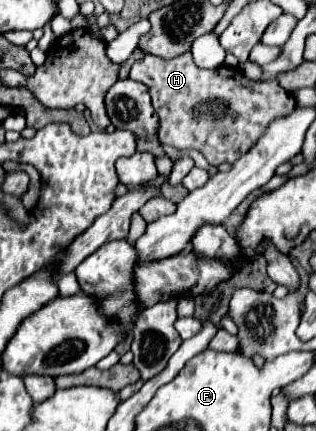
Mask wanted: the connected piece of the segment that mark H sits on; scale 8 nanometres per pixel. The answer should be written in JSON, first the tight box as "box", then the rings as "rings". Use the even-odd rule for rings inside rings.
{"box":[130,52,296,166],"rings":[[[190,52],[172,60],[144,54],[142,60],[132,66],[130,78],[146,84],[150,90],[152,108],[160,118],[160,142],[180,150],[194,148],[212,166],[236,162],[236,158],[246,154],[264,134],[270,120],[296,108],[294,94],[284,90],[278,82],[256,82],[246,78],[240,70],[226,66],[202,70],[194,64]],[[208,102],[214,102],[214,106],[206,106]],[[214,110],[222,110],[222,114],[214,116]]]}

